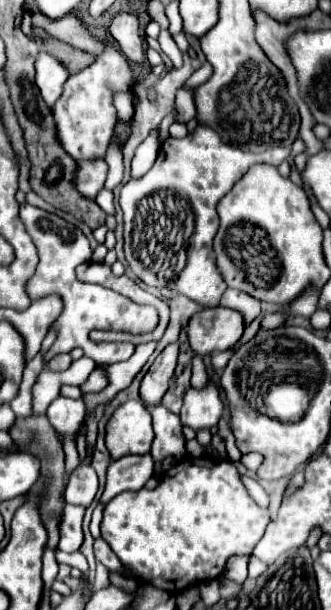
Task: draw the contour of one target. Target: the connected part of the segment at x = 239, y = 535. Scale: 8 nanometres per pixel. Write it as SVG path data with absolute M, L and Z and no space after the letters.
M205 454L201 458L175 464L155 490L141 488L137 492L123 492L115 496L105 506L101 536L121 560L127 578L177 594L193 584L215 580L231 556L251 554L255 544L263 538L269 522L269 510L259 508L247 494L235 464L217 458L213 460L209 454Z

